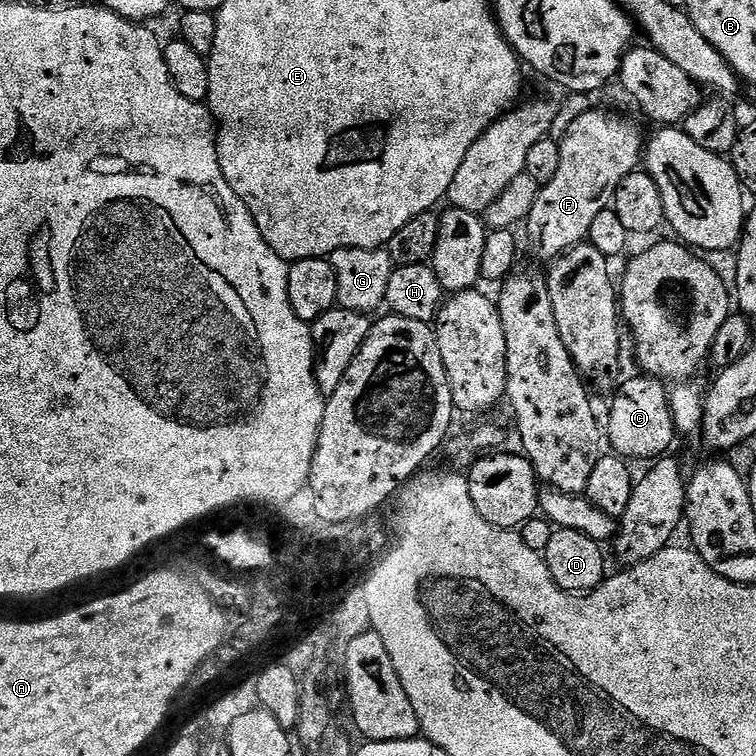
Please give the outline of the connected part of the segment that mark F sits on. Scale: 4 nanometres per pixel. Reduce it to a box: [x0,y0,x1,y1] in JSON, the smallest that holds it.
[526,112,646,262]

